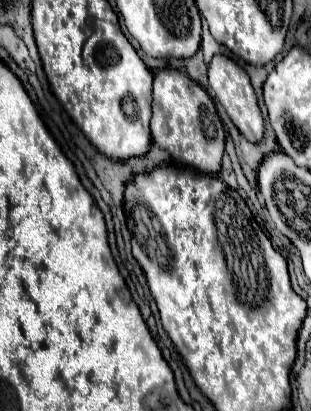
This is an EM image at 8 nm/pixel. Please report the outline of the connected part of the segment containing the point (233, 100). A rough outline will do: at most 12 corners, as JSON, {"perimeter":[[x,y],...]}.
{"perimeter":[[218,54],[208,66],[210,86],[252,144],[264,136],[246,70]]}

